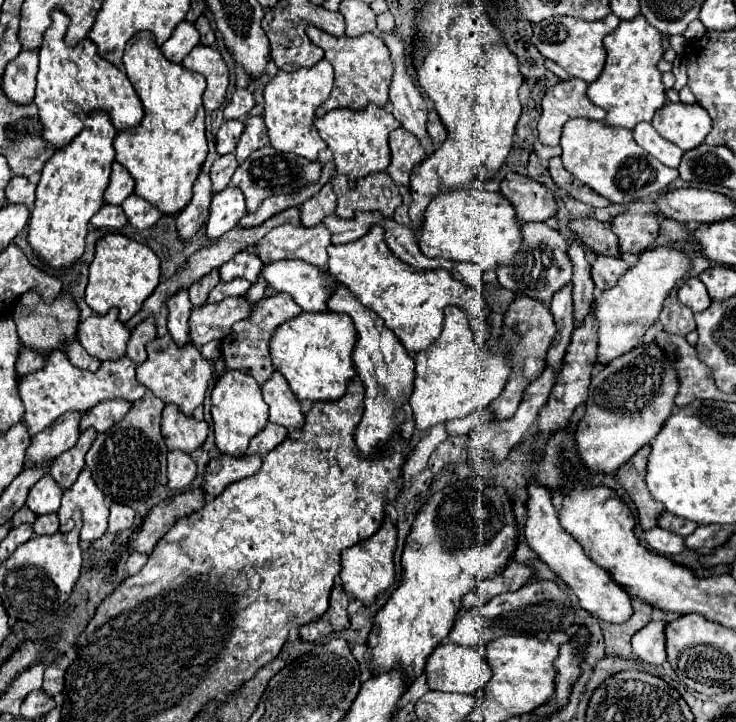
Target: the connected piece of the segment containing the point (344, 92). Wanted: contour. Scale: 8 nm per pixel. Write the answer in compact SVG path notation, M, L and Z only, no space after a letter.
M308 27L306 35L314 45L324 49L324 59L328 59L334 67L334 87L330 97L316 109L316 117L322 117L330 109L348 107L348 109L360 109L368 103L374 103L378 107L384 107L388 103L388 89L394 73L394 65L390 61L388 47L384 41L374 33L364 33L360 37L332 37L316 27Z

